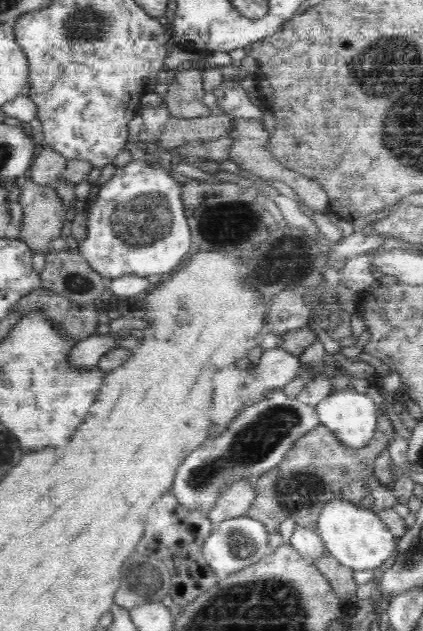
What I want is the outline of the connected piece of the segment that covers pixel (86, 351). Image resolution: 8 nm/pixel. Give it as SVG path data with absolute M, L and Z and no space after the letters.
M114 330L107 335L91 335L88 339L76 343L71 352L71 362L76 364L76 367L83 368L84 371L92 371L98 368L100 358L103 358L106 352L110 352L113 348L118 348L116 345L116 337Z

